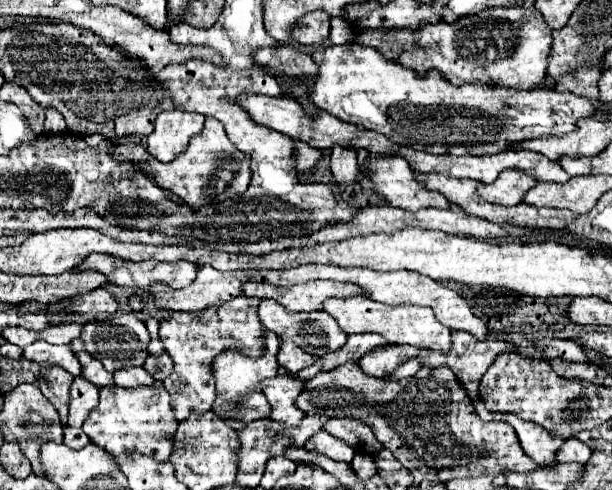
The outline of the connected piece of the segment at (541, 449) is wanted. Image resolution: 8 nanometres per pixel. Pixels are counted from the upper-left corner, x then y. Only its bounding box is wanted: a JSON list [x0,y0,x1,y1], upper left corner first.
[474,400,566,464]

